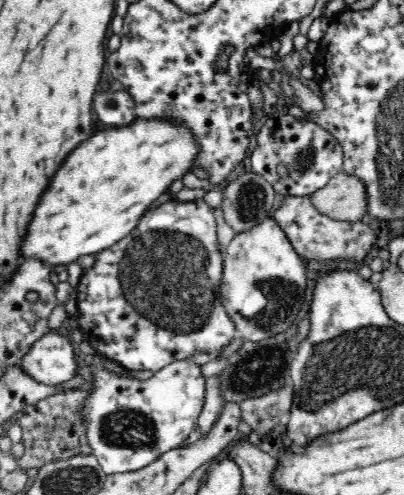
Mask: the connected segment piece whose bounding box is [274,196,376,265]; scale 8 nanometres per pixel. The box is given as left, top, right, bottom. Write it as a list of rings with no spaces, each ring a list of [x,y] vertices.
[[[284,197],[280,208],[274,214],[274,220],[286,233],[289,242],[296,253],[308,259],[322,260],[350,260],[351,264],[362,264],[366,255],[371,253],[371,245],[376,238],[376,230],[366,226],[364,222],[337,222],[313,208],[310,197]]]

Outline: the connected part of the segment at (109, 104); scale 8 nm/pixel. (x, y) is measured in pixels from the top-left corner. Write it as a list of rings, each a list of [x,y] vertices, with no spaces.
[[[106,91],[94,97],[93,110],[104,124],[122,127],[134,120],[134,99],[126,91]]]

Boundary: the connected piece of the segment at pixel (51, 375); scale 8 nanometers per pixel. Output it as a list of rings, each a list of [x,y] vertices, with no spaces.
[[[54,330],[44,332],[16,362],[28,377],[48,386],[62,384],[76,375],[74,344]]]

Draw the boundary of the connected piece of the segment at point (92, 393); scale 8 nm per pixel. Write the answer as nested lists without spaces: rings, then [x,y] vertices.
[[[192,358],[174,361],[172,364],[157,370],[147,380],[126,379],[118,377],[112,371],[104,371],[102,363],[96,363],[91,371],[94,376],[94,386],[89,391],[89,397],[81,408],[85,414],[86,436],[92,447],[93,456],[107,474],[122,474],[134,472],[152,465],[162,454],[178,448],[186,441],[190,432],[197,424],[197,418],[205,402],[205,382],[200,366]]]

